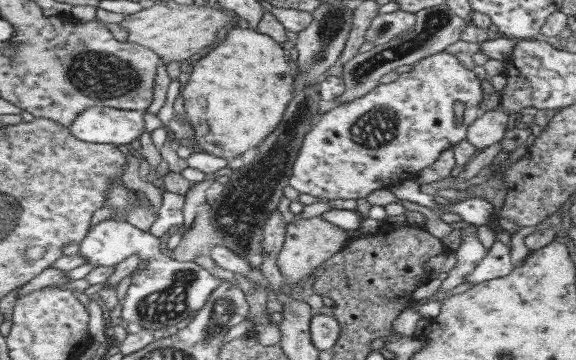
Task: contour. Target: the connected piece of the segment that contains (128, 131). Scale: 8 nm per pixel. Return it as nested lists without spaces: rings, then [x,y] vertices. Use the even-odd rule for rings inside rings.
[[[90,107],[70,127],[77,139],[114,146],[135,145],[144,129],[143,113],[114,107]]]

